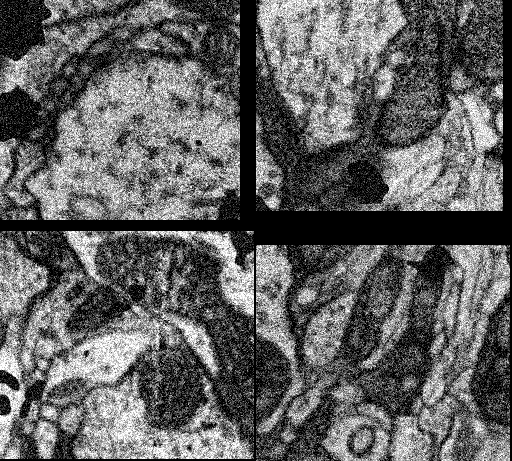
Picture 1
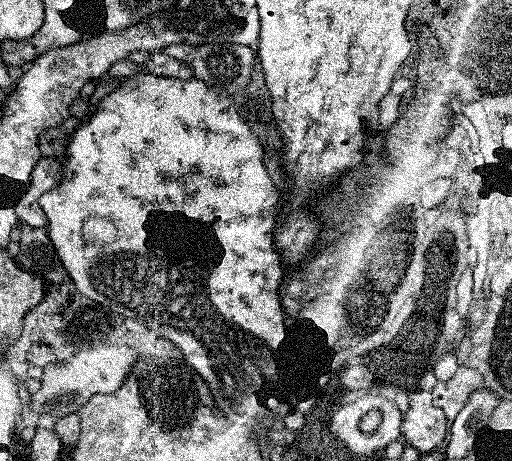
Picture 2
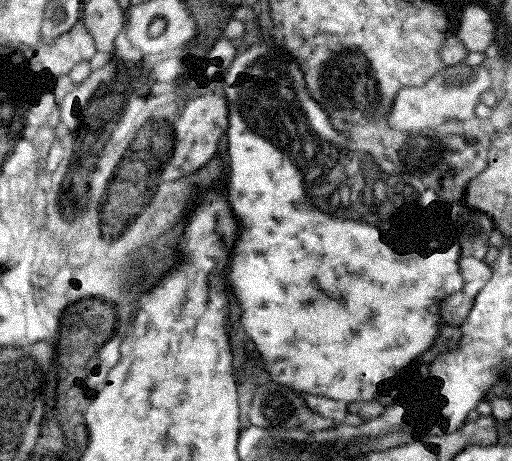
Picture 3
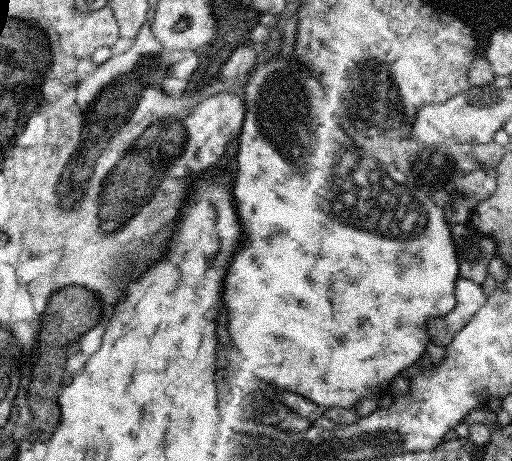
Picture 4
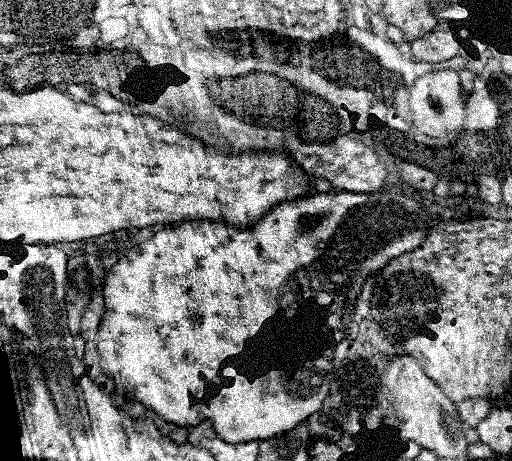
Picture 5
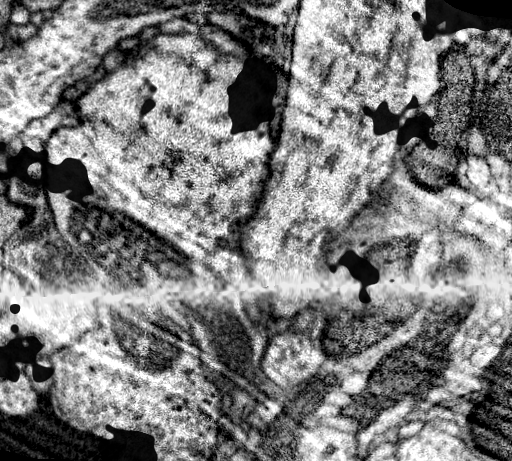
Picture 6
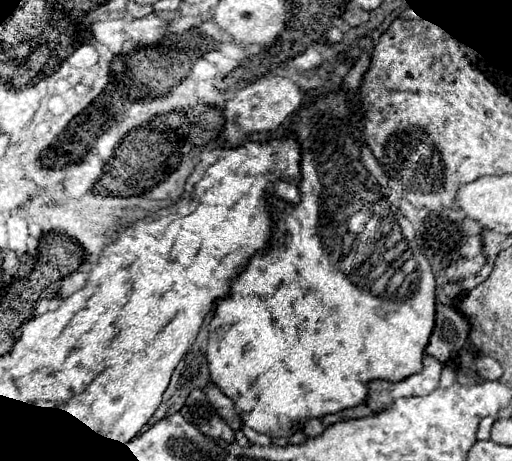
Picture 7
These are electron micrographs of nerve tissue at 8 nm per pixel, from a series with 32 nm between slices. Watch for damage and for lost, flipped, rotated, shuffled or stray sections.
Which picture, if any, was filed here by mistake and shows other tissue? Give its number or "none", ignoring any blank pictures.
none

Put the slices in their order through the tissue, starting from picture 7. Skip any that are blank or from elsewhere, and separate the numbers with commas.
7, 6, 5, 4, 3, 2, 1

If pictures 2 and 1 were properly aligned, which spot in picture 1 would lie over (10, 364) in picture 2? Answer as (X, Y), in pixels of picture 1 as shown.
(14, 352)

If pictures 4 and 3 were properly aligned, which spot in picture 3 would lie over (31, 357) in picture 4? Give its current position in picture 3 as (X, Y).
(51, 379)

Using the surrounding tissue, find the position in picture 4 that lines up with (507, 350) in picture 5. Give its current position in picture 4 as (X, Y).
(442, 20)

